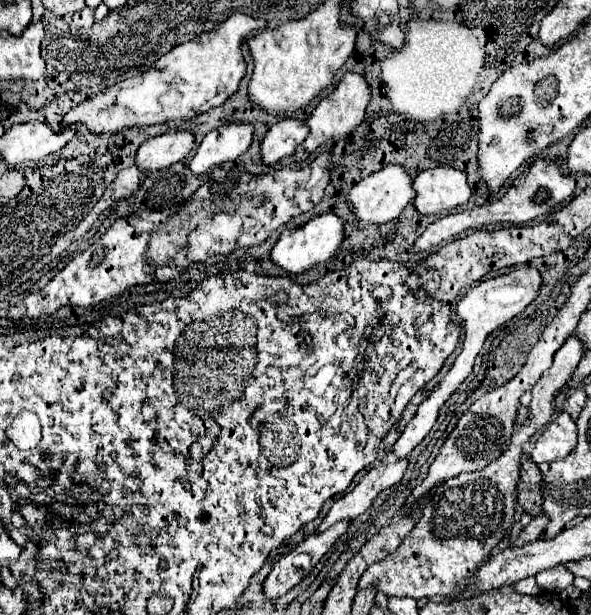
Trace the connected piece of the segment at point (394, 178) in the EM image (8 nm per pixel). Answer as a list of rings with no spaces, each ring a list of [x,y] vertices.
[[[394,164],[378,170],[374,176],[360,180],[348,194],[350,212],[356,220],[358,230],[362,230],[366,226],[382,226],[386,222],[398,218],[398,214],[404,210],[404,206],[410,204],[412,200],[414,200],[412,178],[408,176],[408,172],[404,168],[396,168]]]

